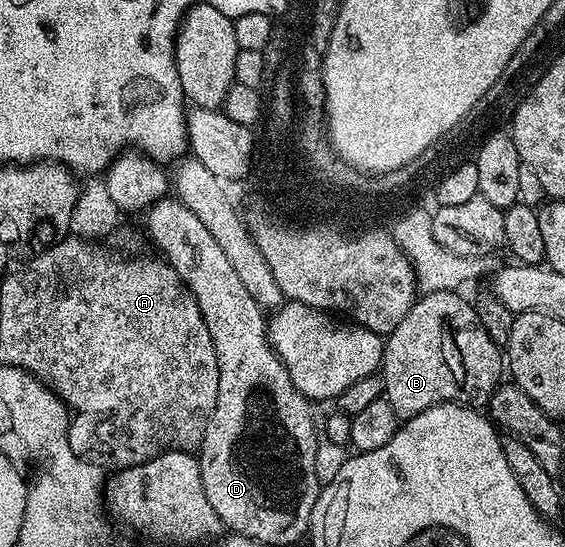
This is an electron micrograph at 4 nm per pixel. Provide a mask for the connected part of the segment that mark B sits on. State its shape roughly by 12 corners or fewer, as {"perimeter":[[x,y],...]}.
{"perimeter":[[459,291],[423,293],[384,349],[397,417],[484,406],[501,345]]}

